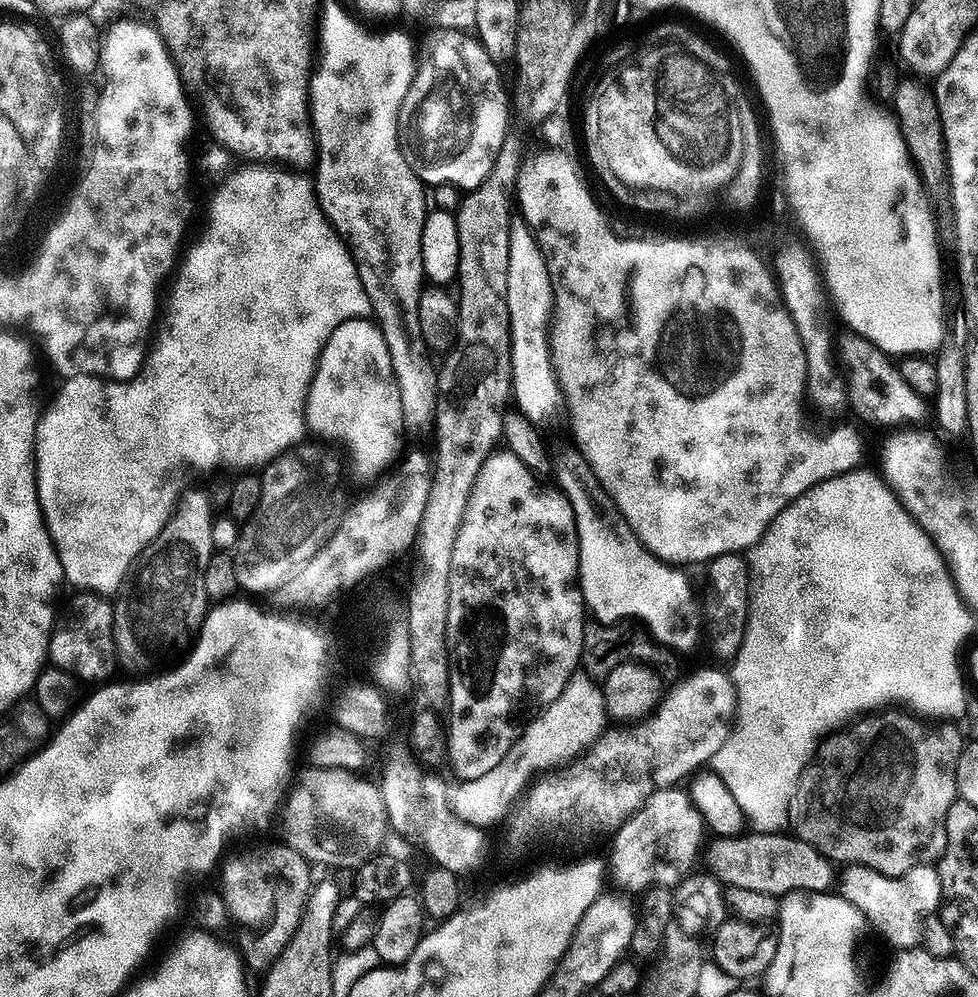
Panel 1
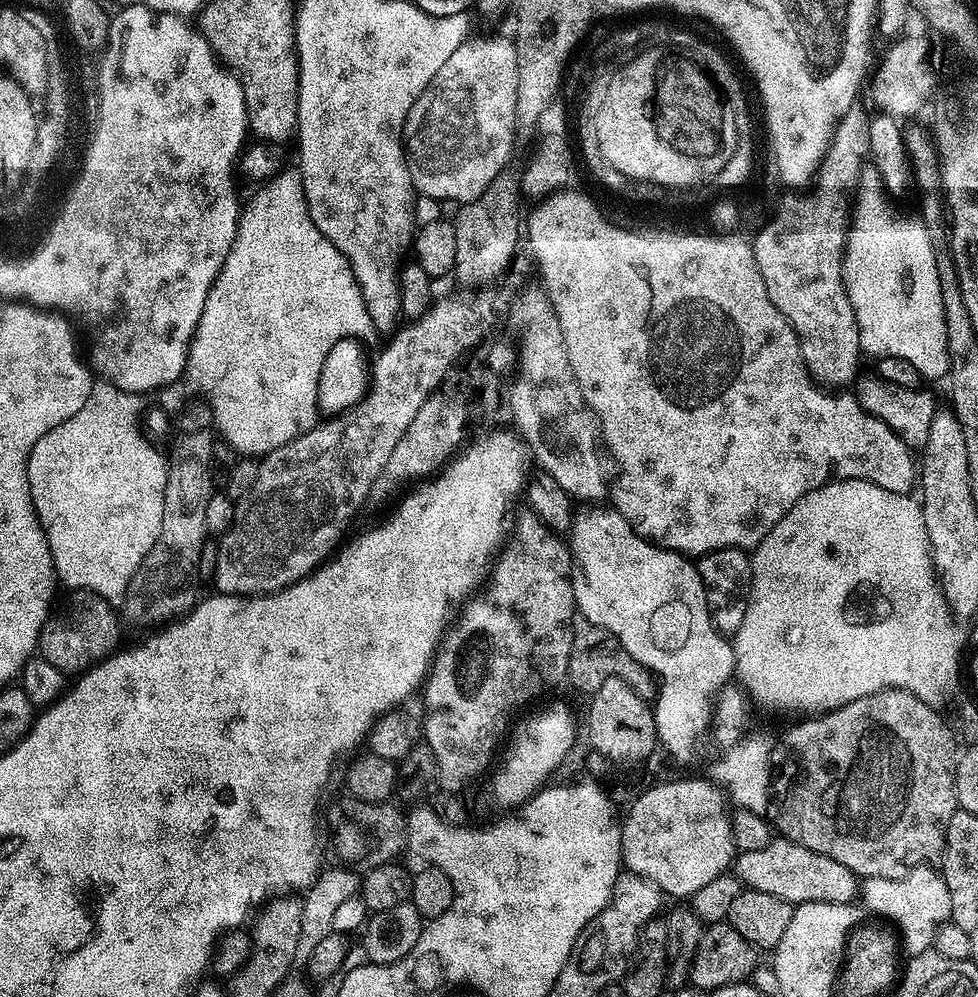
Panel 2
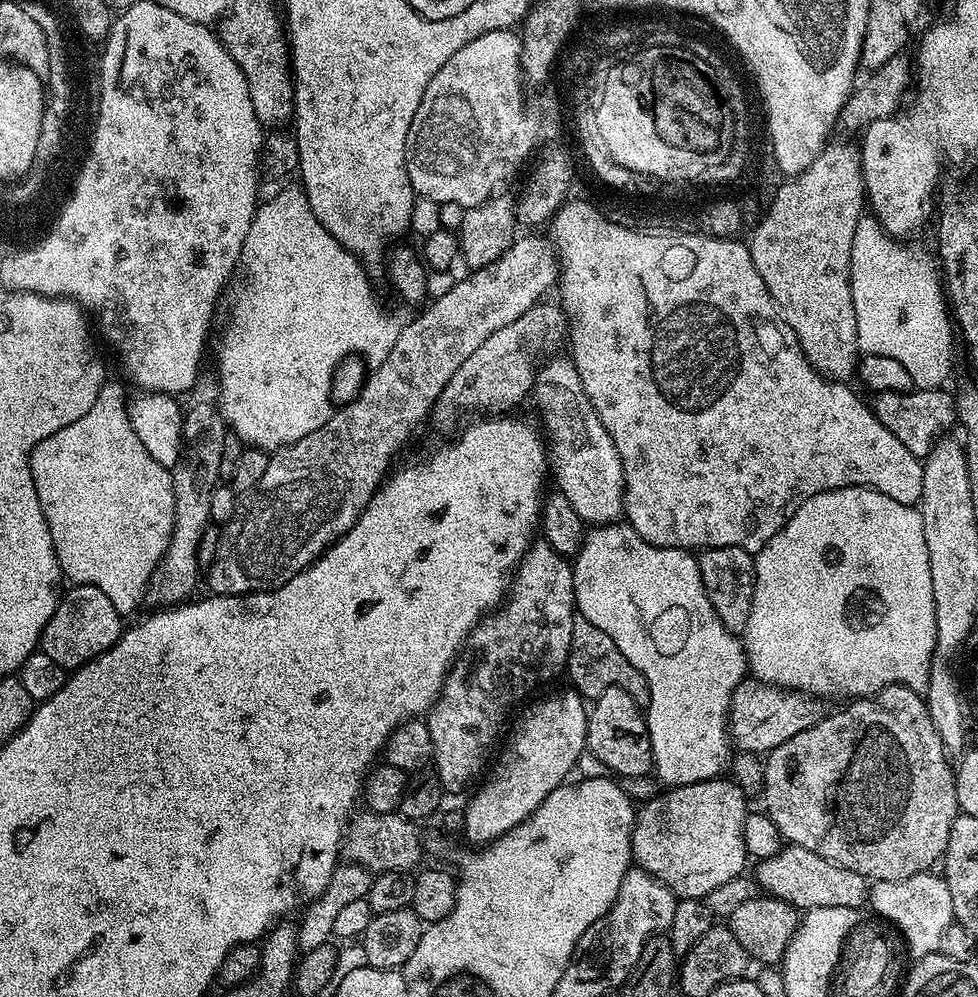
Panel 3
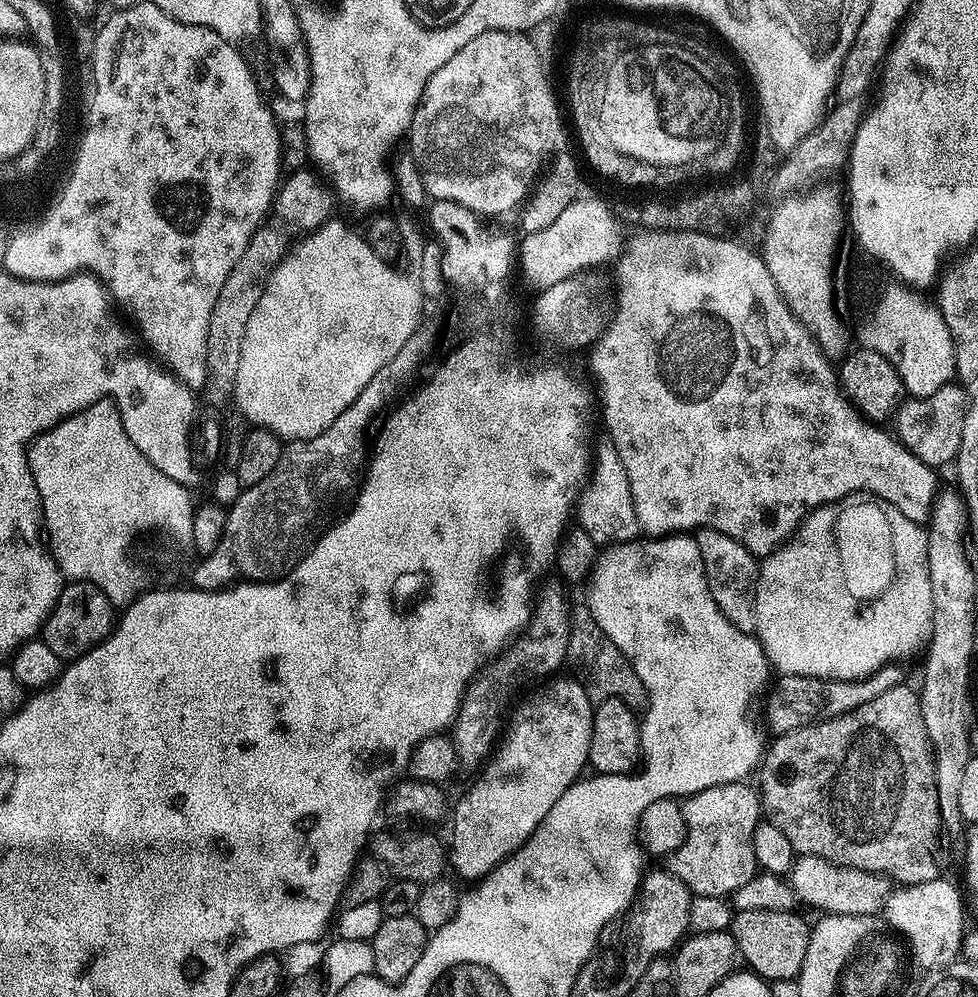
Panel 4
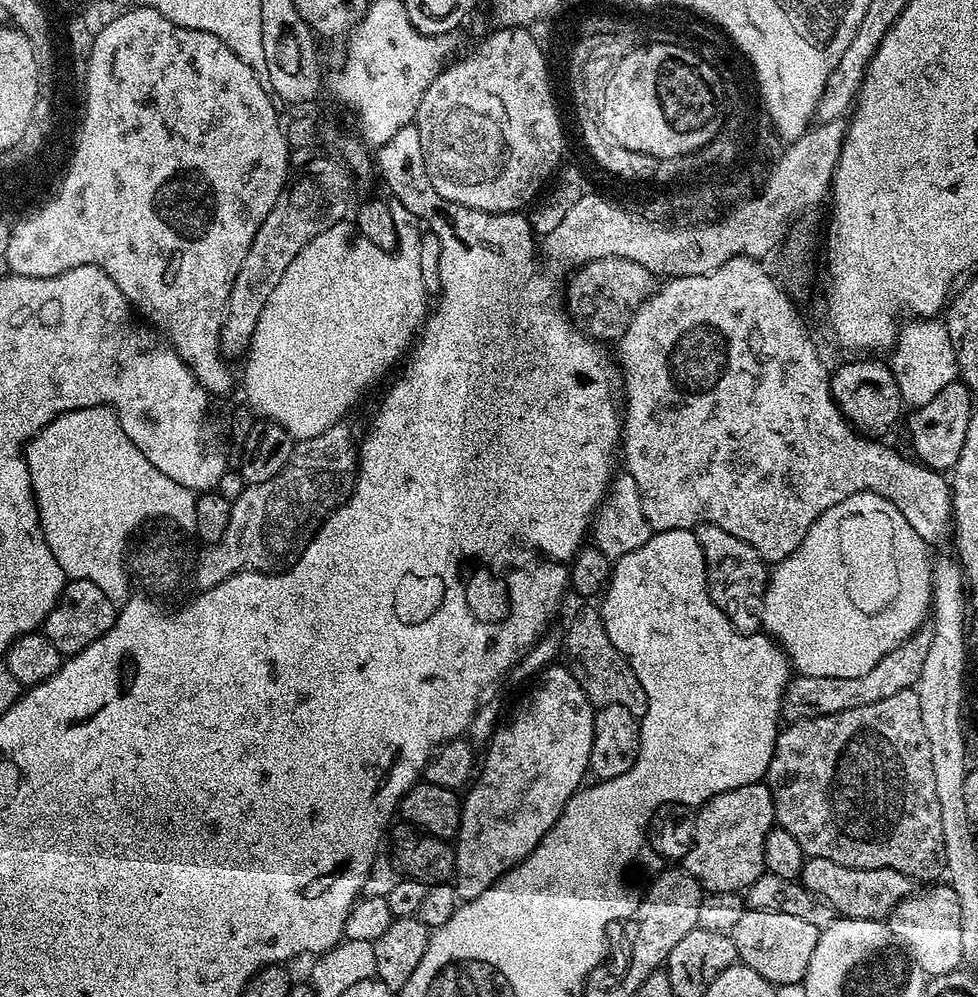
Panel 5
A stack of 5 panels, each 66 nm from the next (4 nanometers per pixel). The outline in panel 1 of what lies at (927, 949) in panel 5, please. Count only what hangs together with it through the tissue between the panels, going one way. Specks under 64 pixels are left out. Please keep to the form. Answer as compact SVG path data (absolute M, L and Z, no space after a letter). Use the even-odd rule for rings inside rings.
M857 864L847 865L838 876L838 892L868 917L868 923L893 944L893 949L907 950L921 943L924 917L933 915L942 904L940 873L932 864L919 864L901 876L878 874Z

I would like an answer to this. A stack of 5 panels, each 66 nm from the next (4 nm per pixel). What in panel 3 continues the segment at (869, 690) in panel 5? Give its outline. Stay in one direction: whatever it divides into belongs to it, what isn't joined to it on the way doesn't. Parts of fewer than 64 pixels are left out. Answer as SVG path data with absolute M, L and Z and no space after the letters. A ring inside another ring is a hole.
M741 682L732 693L731 704L740 704L736 708L736 728L731 737L736 744L748 754L767 754L773 752L782 742L794 738L794 734L802 734L802 730L810 730L826 715L825 701L818 696L793 694L788 690L773 690L758 682Z

